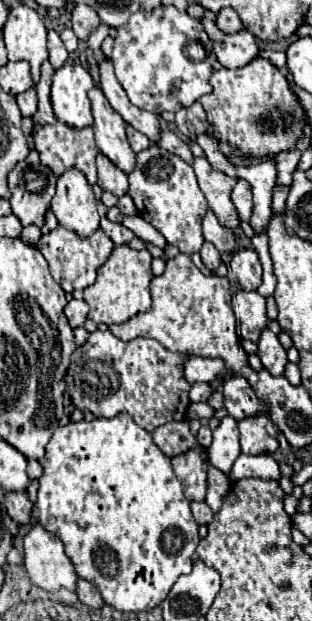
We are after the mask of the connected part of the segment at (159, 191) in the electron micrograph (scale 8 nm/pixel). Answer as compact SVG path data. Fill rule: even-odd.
M151 145L137 153L137 165L129 173L129 195L137 213L151 223L167 239L167 243L179 247L181 253L197 253L201 249L205 241L201 235L201 221L207 213L207 201L189 163L157 145Z

